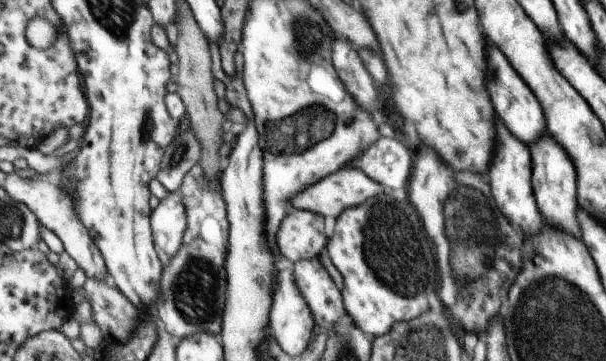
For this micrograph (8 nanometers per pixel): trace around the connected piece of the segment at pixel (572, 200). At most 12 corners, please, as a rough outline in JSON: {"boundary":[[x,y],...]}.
{"boundary":[[546,131],[529,146],[546,225],[579,239],[576,172]]}

